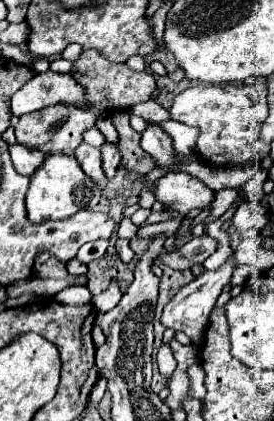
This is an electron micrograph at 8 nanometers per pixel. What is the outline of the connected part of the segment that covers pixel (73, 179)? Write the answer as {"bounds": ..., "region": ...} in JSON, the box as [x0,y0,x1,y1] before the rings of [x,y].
{"bounds":[25,153,101,223],"region":[[[51,153],[45,157],[43,165],[31,175],[31,183],[25,197],[27,217],[33,223],[47,219],[63,219],[77,213],[79,209],[93,209],[99,203],[99,197],[101,187],[83,173],[81,163],[73,155]]]}

